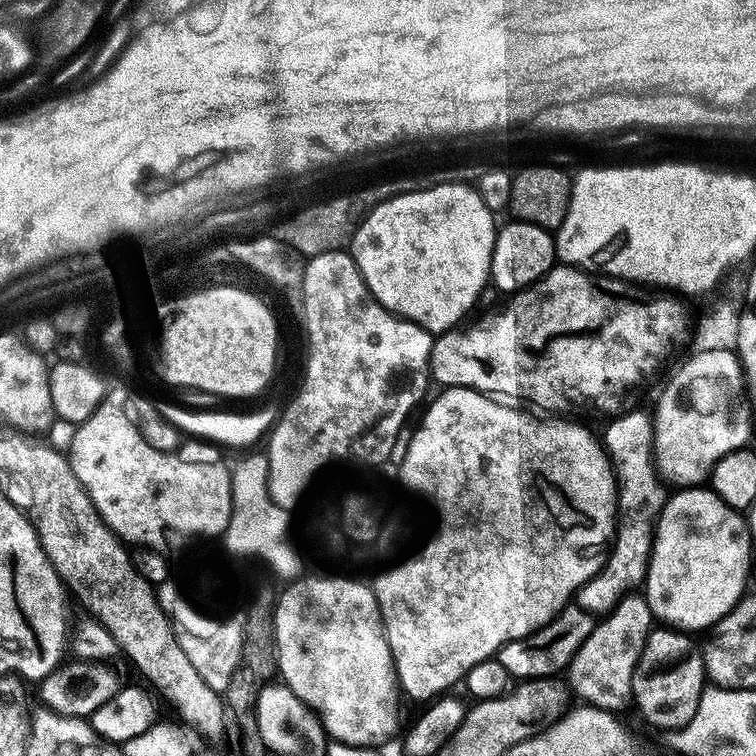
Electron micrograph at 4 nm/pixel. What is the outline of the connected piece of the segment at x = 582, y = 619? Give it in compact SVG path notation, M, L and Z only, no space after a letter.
M575 606L564 608L546 626L532 632L526 638L510 642L498 653L499 662L506 668L512 678L523 682L526 680L543 680L556 678L567 669L568 663L578 654L582 642L590 638L594 627L592 613Z

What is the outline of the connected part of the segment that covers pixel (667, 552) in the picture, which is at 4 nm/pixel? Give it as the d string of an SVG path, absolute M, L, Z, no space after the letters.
M684 486L667 497L664 501L664 509L660 512L660 518L656 522L656 537L652 540L652 557L648 559L648 575L642 585L643 595L648 601L648 608L652 611L653 617L661 625L675 628L685 634L697 634L703 628L708 630L715 629L715 626L724 616L730 614L731 610L739 603L742 596L745 595L744 587L748 584L748 571L752 568L752 544L754 537L748 529L748 521L737 509L732 508L726 502L722 502L722 498L717 492L713 492L708 486Z

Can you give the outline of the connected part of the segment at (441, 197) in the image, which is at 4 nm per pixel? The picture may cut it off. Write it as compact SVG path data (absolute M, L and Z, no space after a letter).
M467 183L436 185L412 193L402 193L382 202L361 222L350 243L350 254L356 259L364 280L376 300L397 316L421 324L433 334L449 331L476 304L480 291L490 280L491 254L496 245L498 223L490 214L479 193Z

